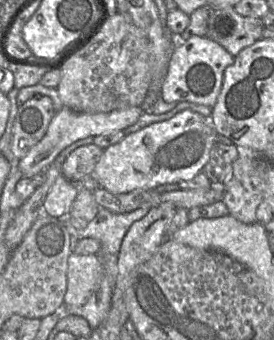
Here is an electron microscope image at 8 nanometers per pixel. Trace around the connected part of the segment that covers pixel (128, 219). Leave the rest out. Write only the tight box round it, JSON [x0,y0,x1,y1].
[63,207,151,277]

